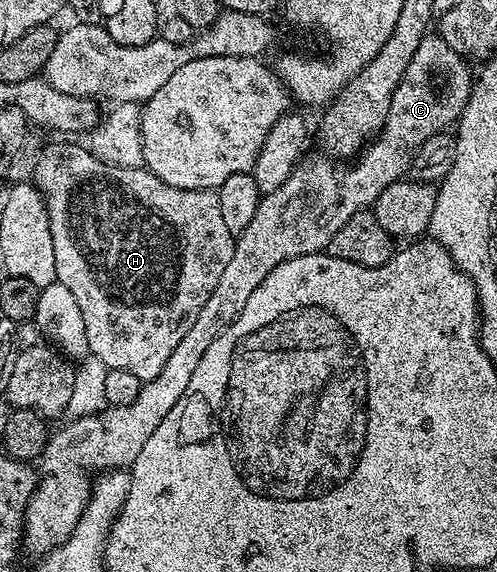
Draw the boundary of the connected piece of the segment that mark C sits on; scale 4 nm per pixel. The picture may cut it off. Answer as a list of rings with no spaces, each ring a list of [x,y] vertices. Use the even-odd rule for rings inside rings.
[[[439,36],[424,37],[390,100],[389,115],[386,116],[378,137],[368,142],[355,160],[347,162],[332,156],[305,157],[302,164],[296,167],[280,188],[261,197],[258,212],[254,212],[254,220],[250,220],[250,224],[246,224],[246,228],[236,238],[234,256],[230,256],[230,264],[226,264],[226,269],[218,279],[214,292],[210,292],[210,300],[202,304],[202,312],[198,312],[198,320],[190,324],[190,332],[182,336],[182,344],[178,344],[178,348],[170,352],[170,360],[166,360],[162,372],[158,372],[158,376],[141,385],[134,404],[108,406],[97,414],[73,418],[67,423],[69,426],[62,427],[57,434],[55,431],[49,437],[44,453],[38,459],[36,491],[30,496],[28,506],[24,510],[22,546],[25,551],[29,550],[32,554],[38,554],[37,556],[45,556],[61,546],[74,532],[74,528],[78,528],[78,520],[92,494],[94,476],[101,472],[131,467],[138,452],[142,452],[146,440],[150,440],[154,428],[158,428],[158,424],[166,420],[166,412],[170,412],[170,408],[178,404],[182,392],[186,392],[186,384],[190,384],[190,376],[194,376],[194,368],[198,368],[206,348],[210,348],[210,344],[214,344],[214,340],[222,336],[224,329],[242,312],[242,308],[246,308],[246,300],[250,300],[254,288],[258,288],[258,284],[262,284],[262,280],[266,280],[266,276],[270,276],[270,272],[278,268],[278,264],[294,256],[321,253],[334,236],[334,232],[338,232],[338,228],[346,224],[346,220],[371,207],[387,186],[401,181],[409,173],[414,151],[427,138],[434,134],[443,134],[459,123],[468,103],[468,97],[472,95],[474,70],[472,74],[468,66],[471,66],[469,59],[454,52],[454,48],[446,44],[446,40],[442,40]]]

